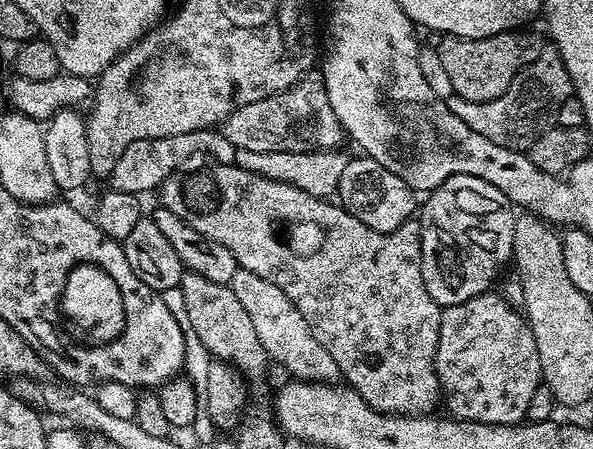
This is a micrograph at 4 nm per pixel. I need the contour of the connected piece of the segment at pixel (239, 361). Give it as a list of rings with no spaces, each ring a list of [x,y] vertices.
[[[185,270],[179,287],[186,303],[190,325],[210,355],[219,362],[235,367],[245,380],[262,378],[264,370],[270,367],[268,354],[266,349],[262,349],[262,341],[258,341],[258,333],[250,322],[250,316],[246,314],[242,301],[234,297],[231,286],[218,281],[206,281],[206,277]]]

